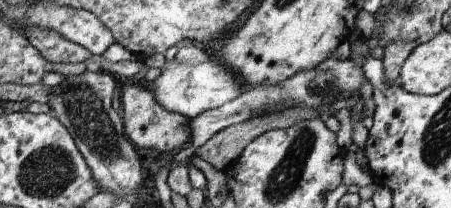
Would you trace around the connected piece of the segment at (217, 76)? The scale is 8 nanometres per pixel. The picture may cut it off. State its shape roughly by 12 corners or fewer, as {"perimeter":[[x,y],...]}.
{"perimeter":[[212,59],[174,63],[152,83],[158,103],[186,117],[240,97],[240,85]]}

